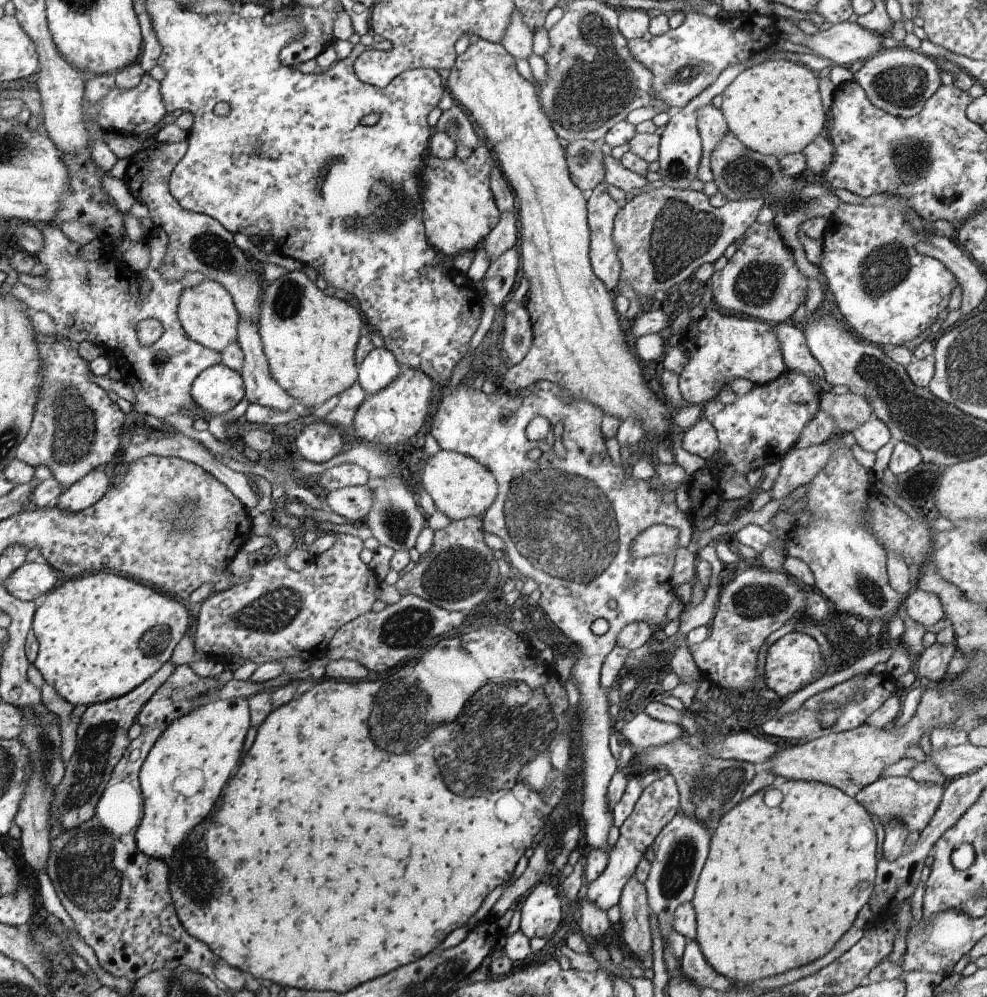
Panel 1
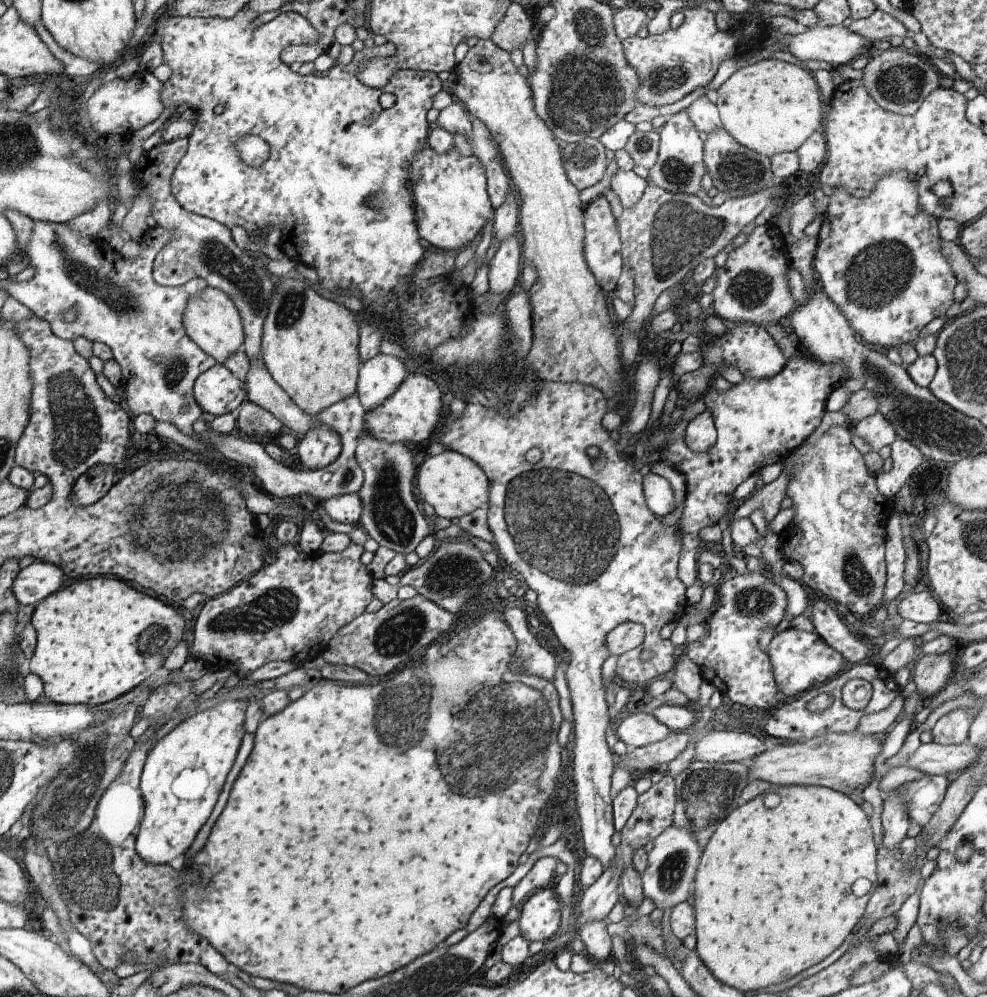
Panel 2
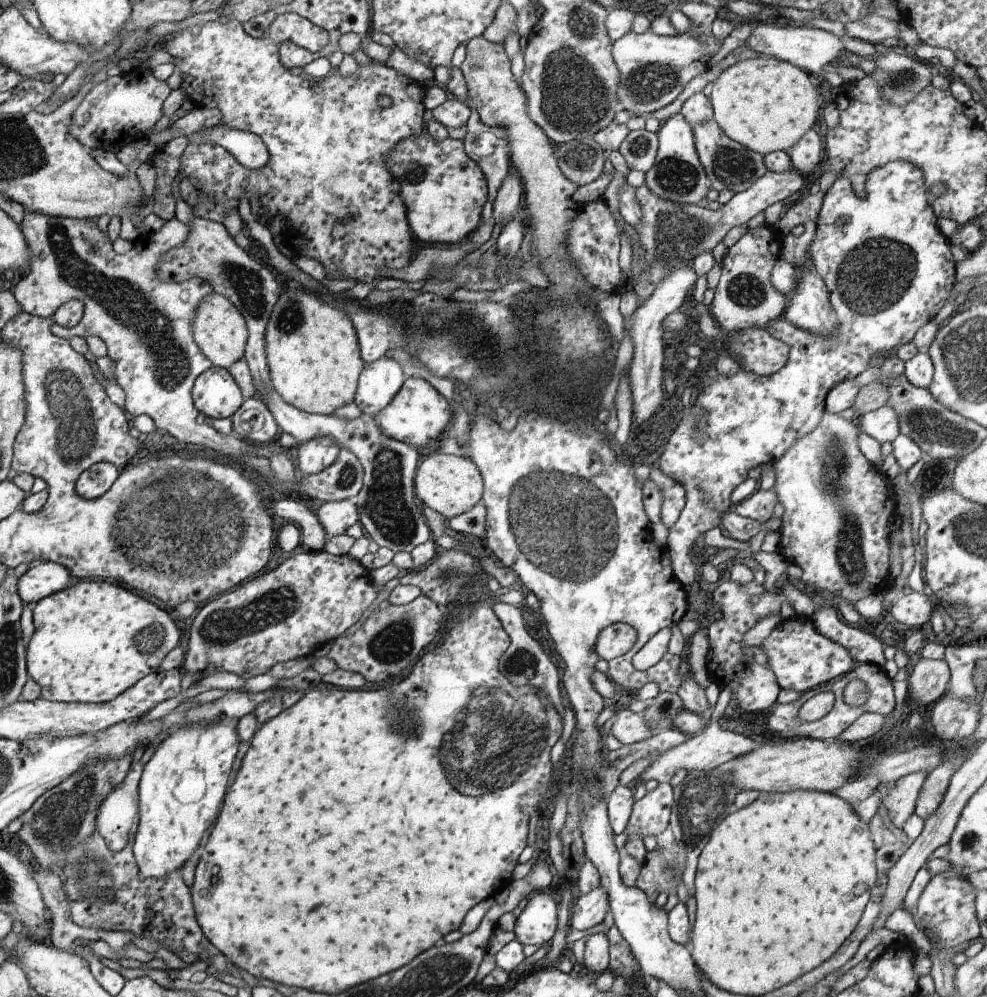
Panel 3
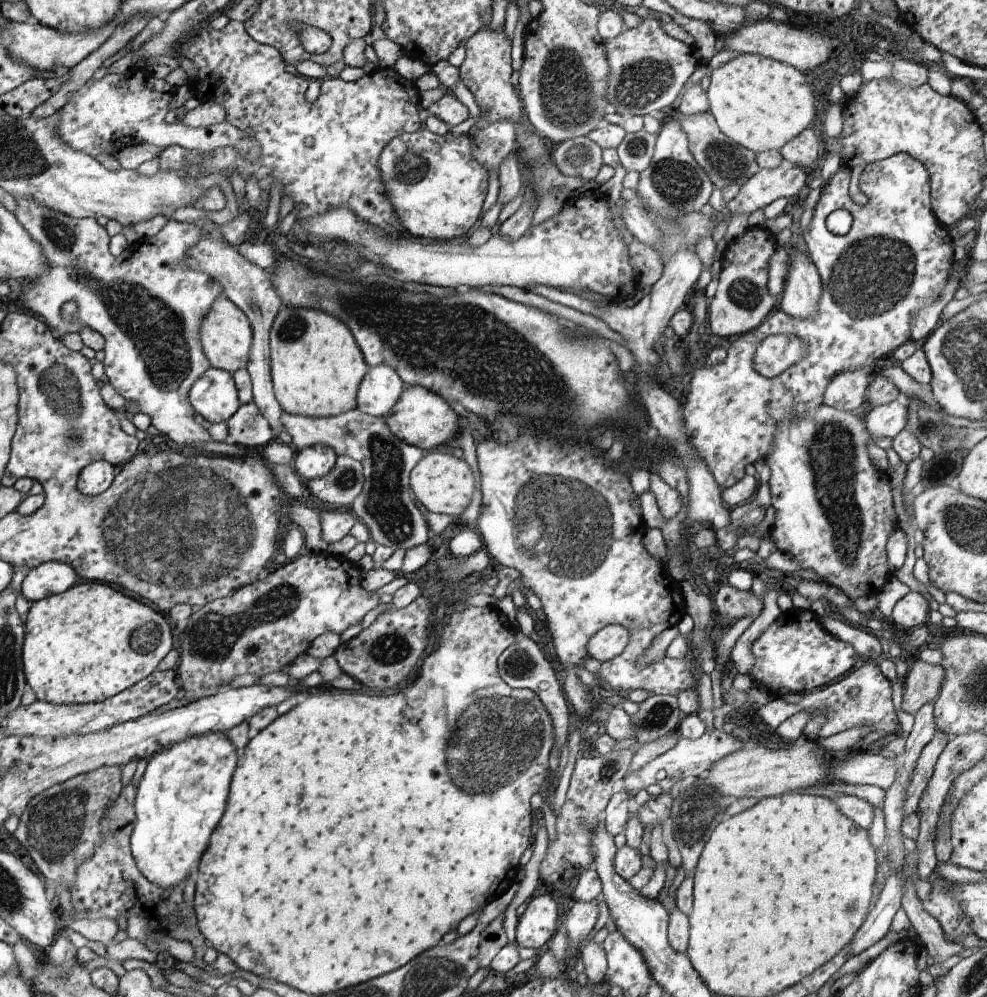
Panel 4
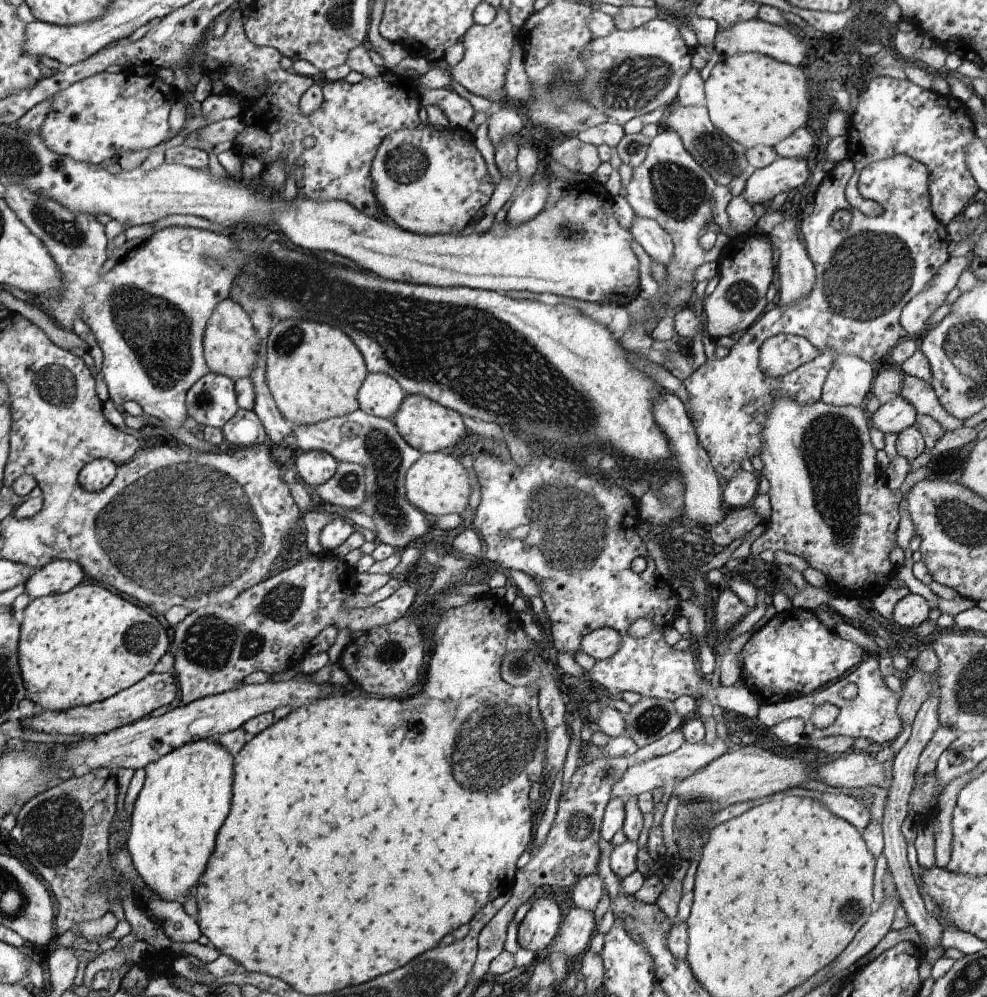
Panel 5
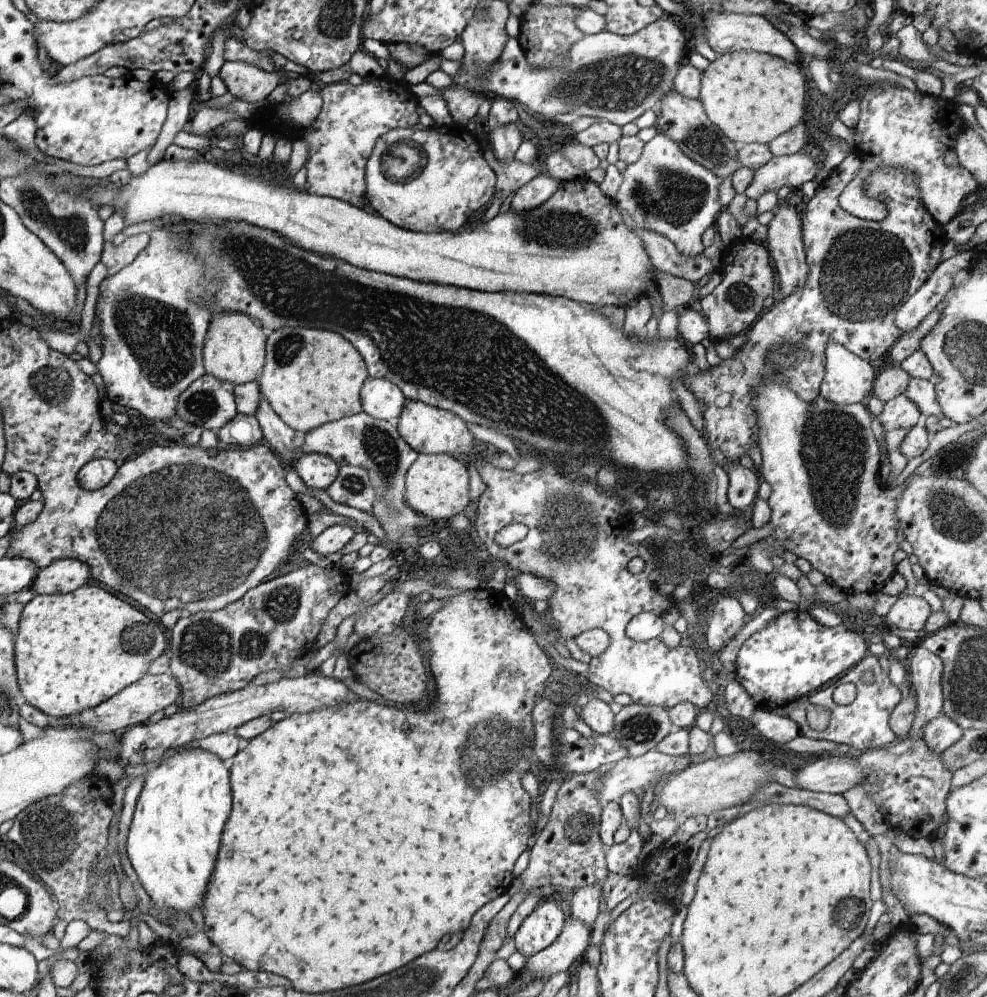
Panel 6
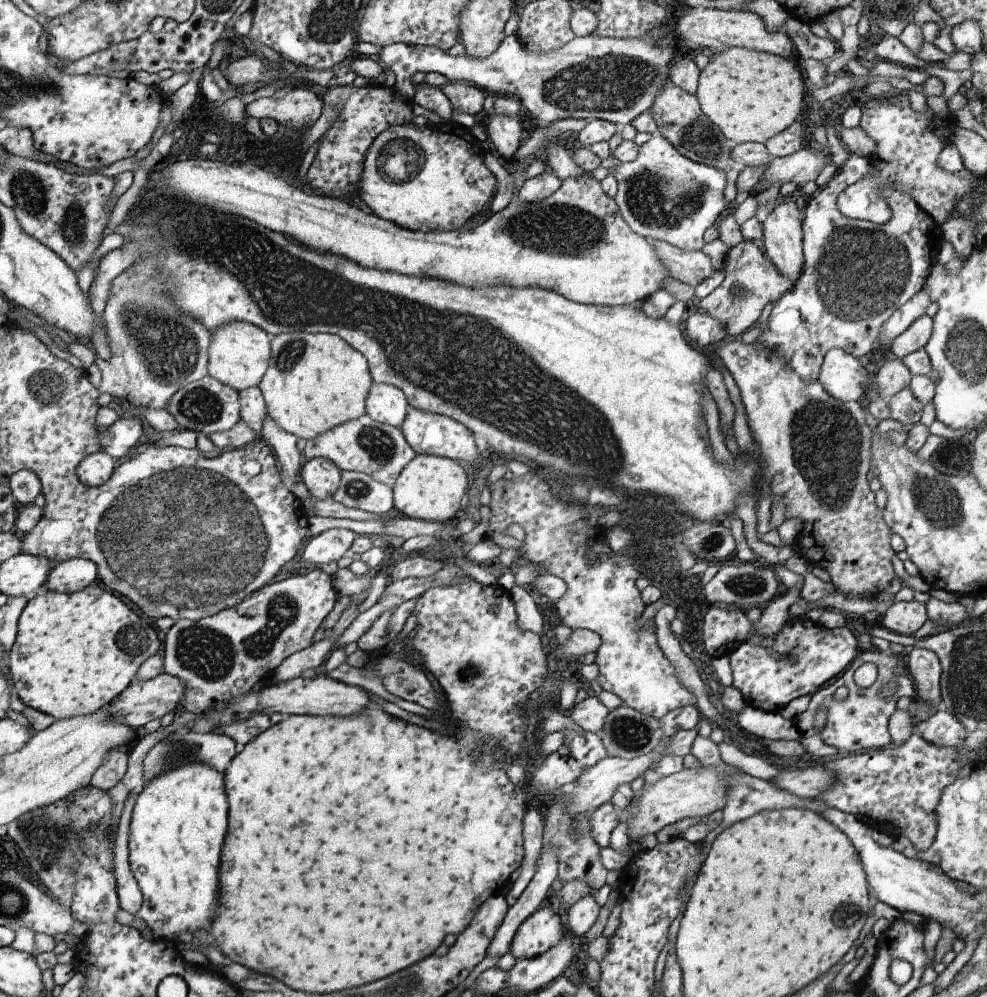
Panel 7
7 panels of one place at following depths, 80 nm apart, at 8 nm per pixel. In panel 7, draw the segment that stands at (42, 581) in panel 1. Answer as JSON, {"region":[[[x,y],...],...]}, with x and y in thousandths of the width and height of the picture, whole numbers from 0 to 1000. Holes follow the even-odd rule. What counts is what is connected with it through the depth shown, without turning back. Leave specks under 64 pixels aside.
{"region":[[[85,559],[67,561],[56,565],[44,587],[49,593],[71,596],[87,591],[98,580],[99,572],[96,564]]]}

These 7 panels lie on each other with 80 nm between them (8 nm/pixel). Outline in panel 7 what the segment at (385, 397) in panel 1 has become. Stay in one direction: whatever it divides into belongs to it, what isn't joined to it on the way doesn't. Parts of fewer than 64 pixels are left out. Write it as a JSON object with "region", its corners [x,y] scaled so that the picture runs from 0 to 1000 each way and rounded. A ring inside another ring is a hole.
{"region":[[[413,406],[411,417],[404,427],[415,447],[422,456],[442,456],[460,461],[470,461],[477,465],[485,463],[489,457],[480,443],[480,434],[467,423],[454,416],[429,412]]]}

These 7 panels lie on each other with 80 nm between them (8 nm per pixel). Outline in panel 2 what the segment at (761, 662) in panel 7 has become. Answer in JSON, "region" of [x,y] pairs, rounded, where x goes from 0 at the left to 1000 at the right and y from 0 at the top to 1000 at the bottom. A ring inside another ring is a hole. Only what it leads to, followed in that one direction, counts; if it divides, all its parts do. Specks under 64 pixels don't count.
{"region":[[[799,629],[782,639],[775,649],[781,666],[787,692],[795,696],[796,700],[806,700],[817,692],[843,682],[845,676],[855,673],[856,660],[843,650],[829,635],[822,635]]]}

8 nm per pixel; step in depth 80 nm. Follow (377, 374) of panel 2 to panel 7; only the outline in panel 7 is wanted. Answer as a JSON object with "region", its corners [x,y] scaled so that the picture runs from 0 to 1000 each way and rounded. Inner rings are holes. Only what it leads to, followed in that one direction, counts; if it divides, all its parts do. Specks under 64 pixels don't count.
{"region":[[[378,383],[371,401],[371,414],[383,423],[403,428],[412,414],[410,395],[399,386]]]}

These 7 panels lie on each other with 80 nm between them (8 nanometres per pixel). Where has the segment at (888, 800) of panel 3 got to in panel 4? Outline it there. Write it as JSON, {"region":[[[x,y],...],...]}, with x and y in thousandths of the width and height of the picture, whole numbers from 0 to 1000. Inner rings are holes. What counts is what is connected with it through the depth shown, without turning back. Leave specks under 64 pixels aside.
{"region":[[[948,731],[944,742],[933,752],[929,767],[922,779],[922,784],[917,790],[915,798],[915,811],[917,818],[929,814],[933,796],[939,789],[940,783],[946,774],[946,769],[952,755],[956,752],[963,738]]]}

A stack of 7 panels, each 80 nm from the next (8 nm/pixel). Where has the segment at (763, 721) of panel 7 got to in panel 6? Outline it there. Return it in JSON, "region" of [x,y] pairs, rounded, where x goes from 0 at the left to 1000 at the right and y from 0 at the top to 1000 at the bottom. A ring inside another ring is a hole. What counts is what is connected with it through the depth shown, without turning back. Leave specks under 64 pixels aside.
{"region":[[[767,712],[758,722],[764,724],[772,738],[791,746],[802,744],[812,736],[811,726],[805,718],[790,718],[786,714]]]}

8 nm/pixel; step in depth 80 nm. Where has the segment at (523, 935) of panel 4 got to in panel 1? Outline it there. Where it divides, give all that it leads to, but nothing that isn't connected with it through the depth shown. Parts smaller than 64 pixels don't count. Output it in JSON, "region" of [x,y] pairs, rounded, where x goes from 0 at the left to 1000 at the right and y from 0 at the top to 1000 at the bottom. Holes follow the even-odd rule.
{"region":[[[547,884],[536,894],[533,901],[529,903],[526,932],[533,937],[536,942],[542,939],[558,940],[561,933],[565,931],[567,923],[569,923],[570,909],[572,909],[572,904],[570,903],[567,890],[559,890],[557,887],[552,887]]]}

